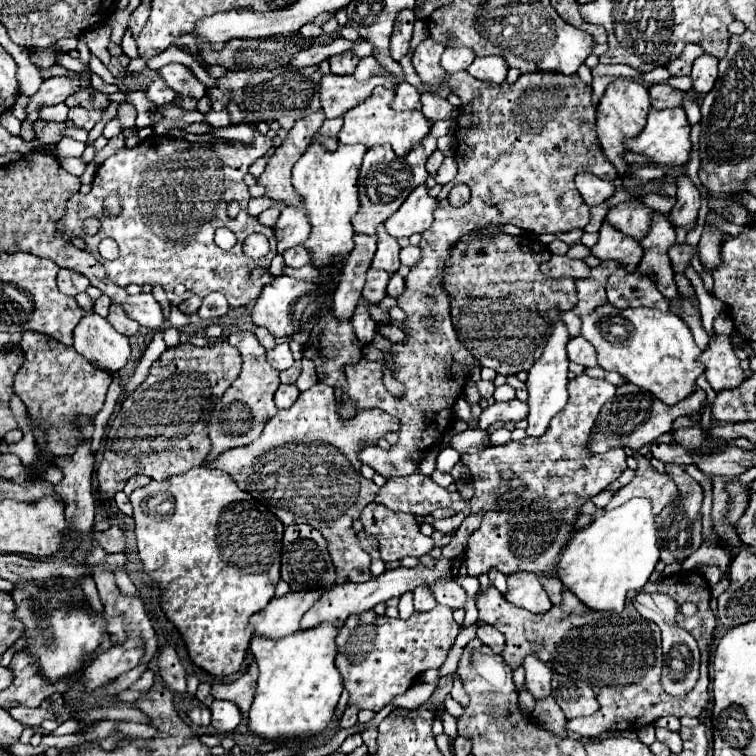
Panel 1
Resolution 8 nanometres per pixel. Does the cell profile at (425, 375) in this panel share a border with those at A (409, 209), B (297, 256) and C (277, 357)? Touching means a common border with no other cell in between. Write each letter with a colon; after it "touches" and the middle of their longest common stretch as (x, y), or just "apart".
A: touches (433, 215)
B: apart
C: apart

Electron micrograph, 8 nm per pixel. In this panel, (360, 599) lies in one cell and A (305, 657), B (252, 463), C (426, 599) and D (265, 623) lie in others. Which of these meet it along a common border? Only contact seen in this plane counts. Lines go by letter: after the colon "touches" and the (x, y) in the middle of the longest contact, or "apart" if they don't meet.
A: touches (319, 625)
B: touches (355, 582)
C: touches (421, 584)
D: touches (307, 610)

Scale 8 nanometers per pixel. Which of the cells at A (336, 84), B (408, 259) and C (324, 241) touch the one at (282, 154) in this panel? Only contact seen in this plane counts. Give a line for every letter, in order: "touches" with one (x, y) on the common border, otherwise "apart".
A: touches (323, 112)
B: apart
C: touches (297, 160)

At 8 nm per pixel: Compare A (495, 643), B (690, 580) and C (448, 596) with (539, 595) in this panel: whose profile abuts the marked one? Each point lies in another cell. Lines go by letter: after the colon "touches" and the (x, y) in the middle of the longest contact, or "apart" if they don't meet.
A: apart
B: touches (524, 608)
C: apart

